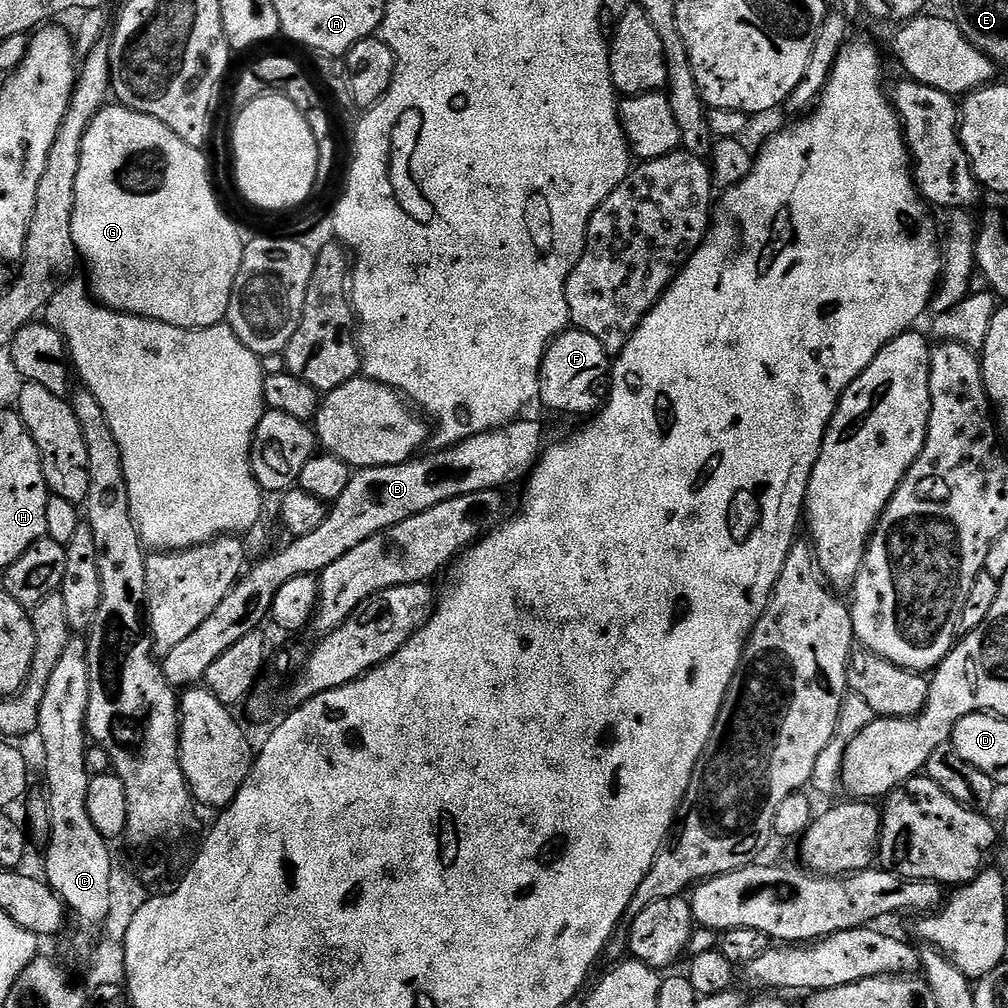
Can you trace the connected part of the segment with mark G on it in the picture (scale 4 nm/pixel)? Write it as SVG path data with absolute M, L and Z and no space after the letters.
M119 102L109 103L100 109L99 114L90 122L86 136L82 138L82 158L78 166L76 179L76 197L72 211L72 233L79 259L88 267L87 279L90 292L99 303L117 312L130 312L133 316L144 316L148 320L157 320L179 328L209 328L215 324L225 323L234 282L244 257L245 237L240 237L236 224L220 209L216 201L216 192L212 189L212 176L208 173L208 160L201 149L190 146L170 130L158 118L126 108Z

